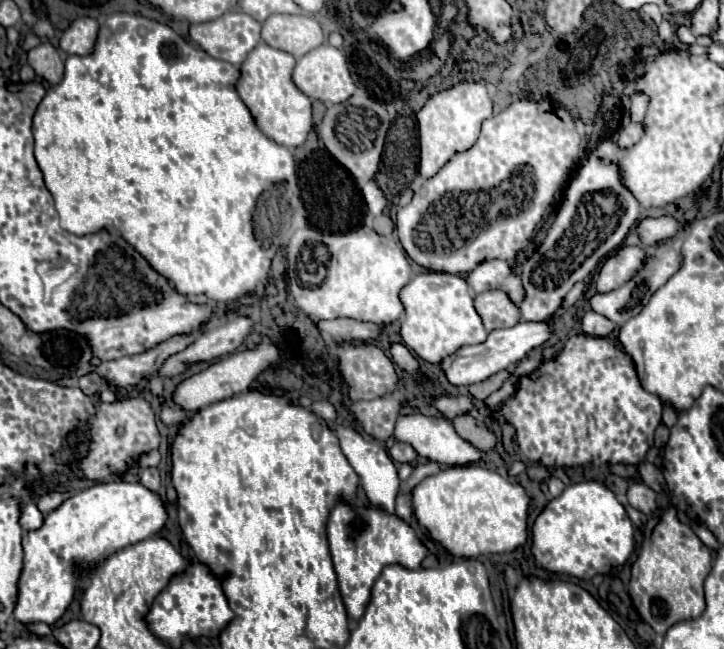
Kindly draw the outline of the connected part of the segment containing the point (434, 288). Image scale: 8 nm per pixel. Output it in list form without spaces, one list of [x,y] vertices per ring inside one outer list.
[[[422,272],[416,274],[400,292],[404,304],[402,340],[422,360],[438,364],[446,354],[454,354],[460,346],[480,344],[486,340],[482,318],[474,308],[474,296],[462,276],[446,272]]]

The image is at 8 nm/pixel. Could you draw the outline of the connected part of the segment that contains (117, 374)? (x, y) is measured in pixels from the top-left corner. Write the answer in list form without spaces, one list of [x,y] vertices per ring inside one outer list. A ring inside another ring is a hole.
[[[200,332],[178,334],[178,336],[172,336],[172,338],[156,344],[154,348],[150,348],[146,352],[140,352],[134,356],[124,356],[124,358],[110,360],[110,362],[102,362],[98,366],[98,374],[102,376],[102,380],[106,380],[108,384],[112,384],[120,390],[134,386],[134,384],[146,380],[148,376],[156,374],[166,358],[188,348],[198,338],[198,334]]]

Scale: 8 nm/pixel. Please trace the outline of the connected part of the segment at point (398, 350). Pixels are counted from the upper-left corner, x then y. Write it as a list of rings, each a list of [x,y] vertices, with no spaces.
[[[392,346],[392,356],[394,356],[394,362],[404,368],[406,372],[414,374],[414,372],[420,372],[418,370],[418,362],[412,358],[412,354],[408,352],[406,346]]]

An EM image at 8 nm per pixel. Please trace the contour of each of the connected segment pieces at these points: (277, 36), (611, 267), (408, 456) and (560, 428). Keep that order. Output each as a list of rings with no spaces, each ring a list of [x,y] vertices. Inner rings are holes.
[[[274,14],[264,22],[262,38],[272,48],[284,50],[294,58],[302,58],[306,52],[324,44],[324,32],[310,16]]]
[[[620,246],[600,268],[596,276],[596,292],[606,294],[622,286],[622,282],[626,282],[626,278],[630,278],[630,274],[634,274],[634,270],[642,266],[642,258],[644,258],[642,248]]]
[[[396,442],[392,448],[390,448],[390,456],[392,456],[392,460],[394,462],[398,462],[398,464],[412,464],[416,458],[418,458],[418,454],[416,454],[416,450],[410,446],[410,444],[404,444],[404,442]]]
[[[588,334],[570,336],[564,350],[550,362],[544,362],[538,370],[522,376],[516,394],[502,404],[494,414],[498,422],[512,422],[516,428],[516,442],[520,452],[528,460],[538,460],[544,466],[582,466],[582,464],[640,464],[648,448],[652,446],[654,430],[662,420],[662,400],[642,388],[632,358],[608,338],[596,338]]]

